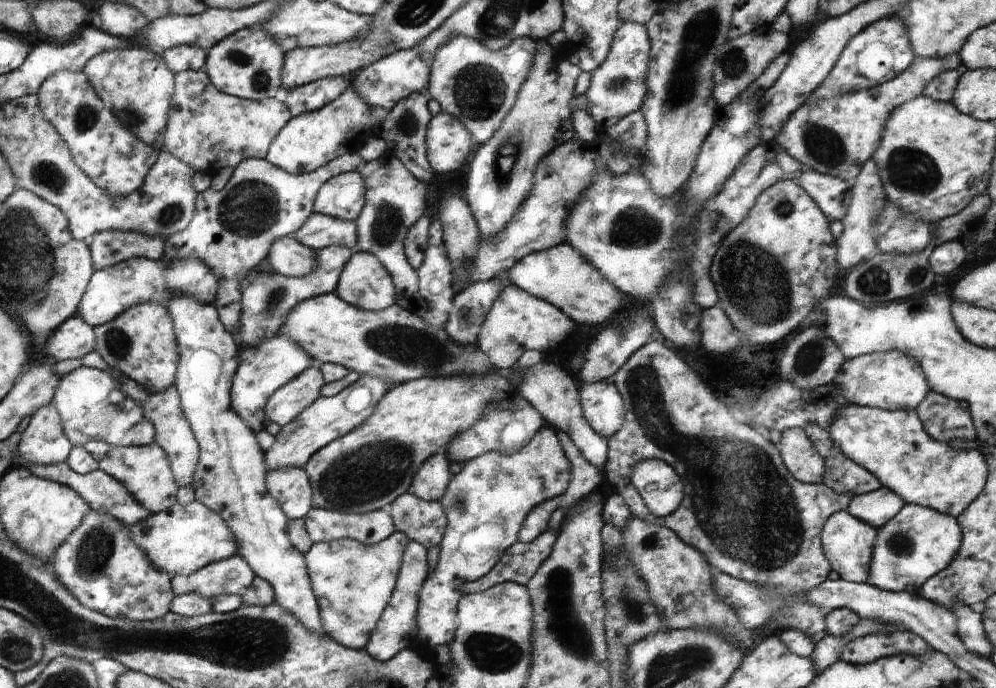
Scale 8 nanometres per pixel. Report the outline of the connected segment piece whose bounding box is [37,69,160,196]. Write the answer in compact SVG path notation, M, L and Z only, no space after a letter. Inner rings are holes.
M66 69L56 71L45 80L37 95L44 118L54 126L69 145L77 166L90 177L90 180L95 181L100 188L106 189L107 193L118 196L130 195L144 186L150 170L160 158L160 151L147 145L141 138L124 128L116 116L104 108L102 100L96 94L84 71L73 72Z

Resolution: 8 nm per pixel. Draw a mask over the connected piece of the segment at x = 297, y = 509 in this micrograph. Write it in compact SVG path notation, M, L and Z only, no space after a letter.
M302 467L272 469L265 484L290 520L304 519L315 506L309 475Z

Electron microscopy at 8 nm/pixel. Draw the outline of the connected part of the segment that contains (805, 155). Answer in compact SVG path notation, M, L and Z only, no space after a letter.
M959 54L944 58L916 57L912 66L901 75L872 89L819 101L810 96L809 103L804 103L793 112L792 118L774 141L785 148L790 156L801 161L806 169L841 178L852 185L860 174L860 168L876 154L884 138L885 124L893 110L924 94L926 86L935 76L944 71L956 70L961 64Z

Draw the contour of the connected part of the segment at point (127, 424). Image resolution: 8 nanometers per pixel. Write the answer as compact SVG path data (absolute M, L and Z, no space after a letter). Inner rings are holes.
M84 365L78 367L76 370L73 370L70 374L61 377L55 395L53 396L52 402L54 403L54 406L57 408L57 411L61 415L61 420L64 422L65 435L69 437L69 440L73 443L73 446L82 447L88 441L104 441L114 447L148 446L151 445L152 442L154 442L155 426L152 424L152 422L150 422L150 420L148 420L148 418L146 418L145 414L140 408L140 405L132 397L125 395L121 391L121 384L108 371L94 370L93 368L85 367Z

